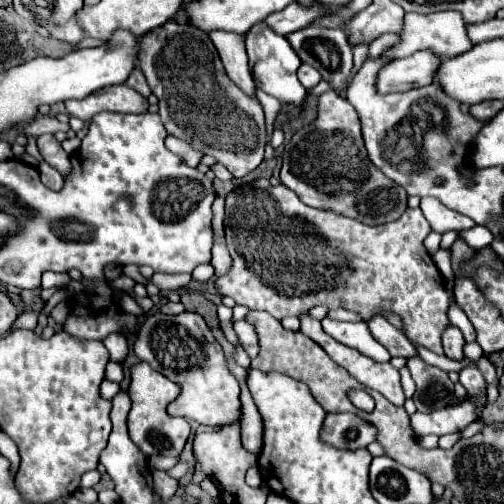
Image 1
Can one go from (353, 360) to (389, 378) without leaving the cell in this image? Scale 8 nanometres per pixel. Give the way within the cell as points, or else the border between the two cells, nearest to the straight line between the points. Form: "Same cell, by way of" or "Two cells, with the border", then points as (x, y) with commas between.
Same cell, by way of (378, 378)

